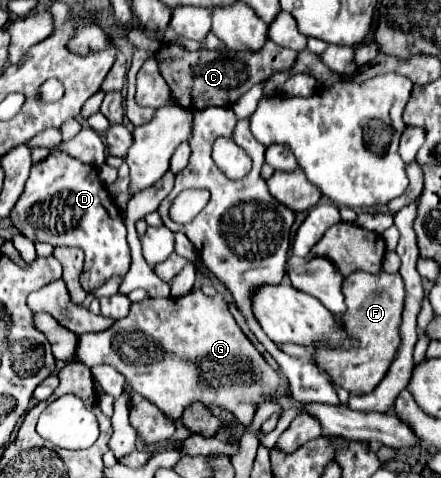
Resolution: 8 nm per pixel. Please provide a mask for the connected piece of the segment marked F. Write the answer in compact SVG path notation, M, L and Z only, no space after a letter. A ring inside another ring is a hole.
M357 270L355 274L345 276L343 280L343 296L347 310L343 314L335 314L339 322L343 322L343 330L359 342L359 346L341 348L341 346L317 346L313 348L315 366L327 374L333 386L345 388L349 394L367 394L375 390L375 386L385 376L395 350L399 346L399 322L403 312L403 280L399 274L367 274Z

